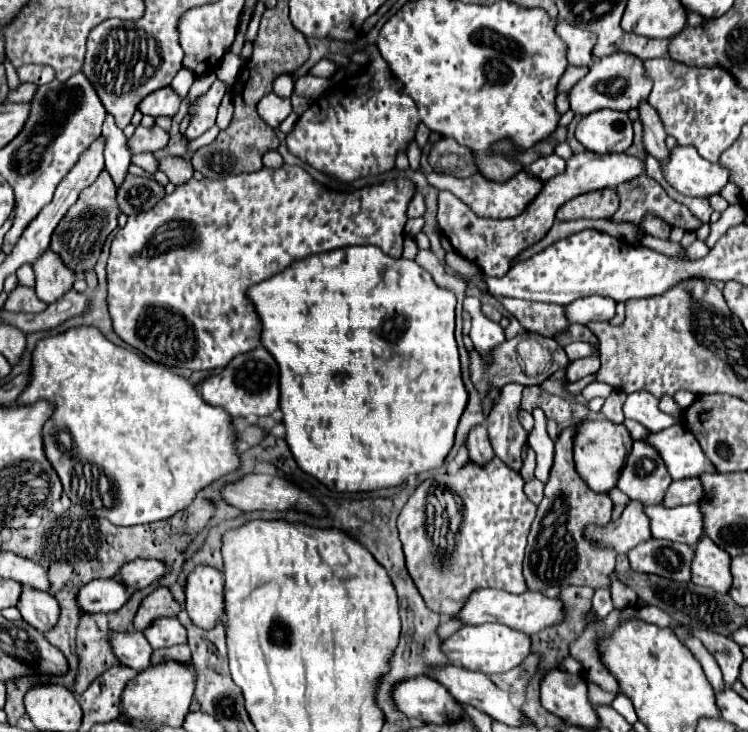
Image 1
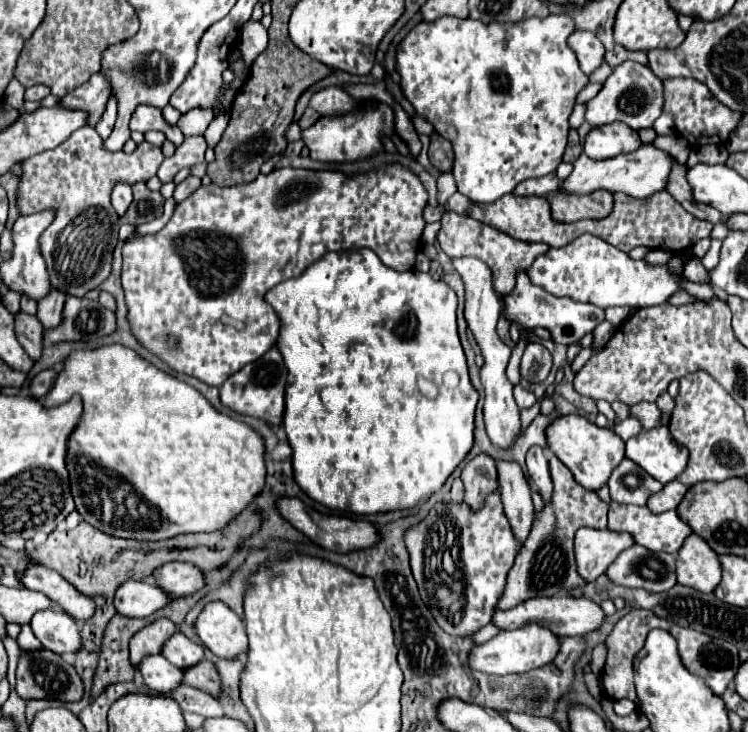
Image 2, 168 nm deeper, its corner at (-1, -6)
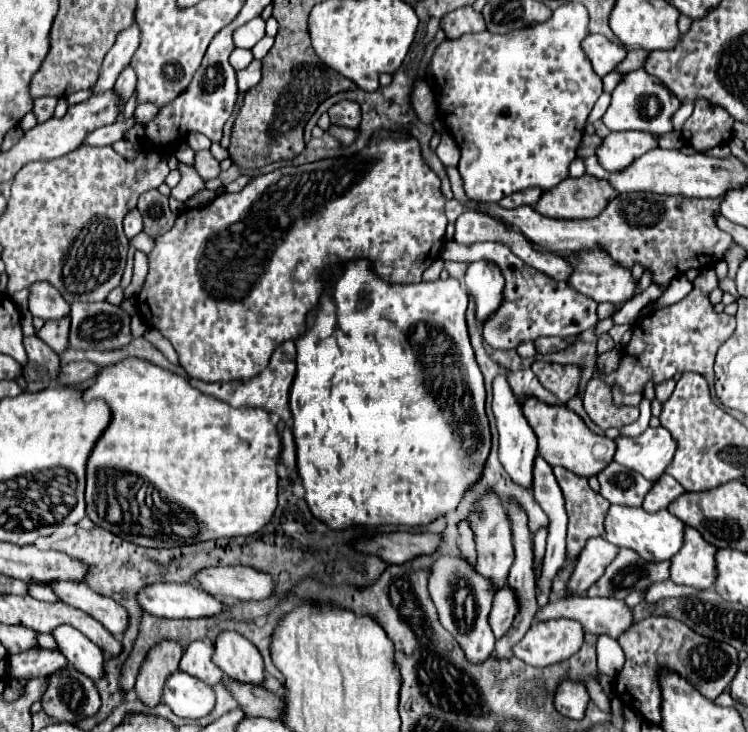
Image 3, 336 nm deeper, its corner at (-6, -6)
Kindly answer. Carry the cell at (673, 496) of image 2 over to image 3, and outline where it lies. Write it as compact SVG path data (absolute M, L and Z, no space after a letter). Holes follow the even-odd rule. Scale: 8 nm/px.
M664 474L664 478L660 478L654 488L646 494L642 508L646 508L646 512L658 512L662 508L666 508L670 502L674 502L680 494L684 492L684 488L668 474Z

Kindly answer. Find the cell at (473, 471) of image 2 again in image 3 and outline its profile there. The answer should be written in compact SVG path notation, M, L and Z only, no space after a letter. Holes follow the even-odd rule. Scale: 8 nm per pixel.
M484 494L470 510L470 526L474 532L476 552L478 552L476 570L484 574L486 578L490 578L496 588L502 588L506 584L506 576L514 560L514 548L510 540L510 522L508 522L506 512L502 510L502 502L498 502L494 494Z

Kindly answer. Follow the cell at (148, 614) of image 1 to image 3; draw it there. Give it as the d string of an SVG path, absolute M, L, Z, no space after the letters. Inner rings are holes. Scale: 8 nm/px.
M162 640L150 648L136 678L136 692L144 704L156 706L162 702L162 686L166 678L178 670L182 652L182 646L172 640Z

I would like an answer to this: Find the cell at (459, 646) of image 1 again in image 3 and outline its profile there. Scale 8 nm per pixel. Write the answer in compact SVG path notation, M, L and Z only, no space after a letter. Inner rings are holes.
M574 620L534 622L526 636L514 646L514 656L530 666L552 666L568 660L582 646L584 632Z

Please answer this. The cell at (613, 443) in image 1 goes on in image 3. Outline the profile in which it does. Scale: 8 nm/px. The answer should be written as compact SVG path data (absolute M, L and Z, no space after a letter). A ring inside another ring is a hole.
M528 398L528 400L524 400L522 410L524 410L524 416L528 418L530 426L536 432L538 454L550 466L564 466L566 470L570 470L578 476L592 478L592 476L598 476L614 460L616 442L606 436L594 434L584 424L584 420L576 412L568 410L566 406L548 406L536 398Z

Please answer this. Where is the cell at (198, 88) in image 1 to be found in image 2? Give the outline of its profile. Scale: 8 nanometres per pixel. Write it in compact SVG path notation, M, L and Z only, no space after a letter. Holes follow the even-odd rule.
M191 110L189 114L183 114L179 118L177 126L185 136L201 136L207 130L211 118L213 118L211 110Z

